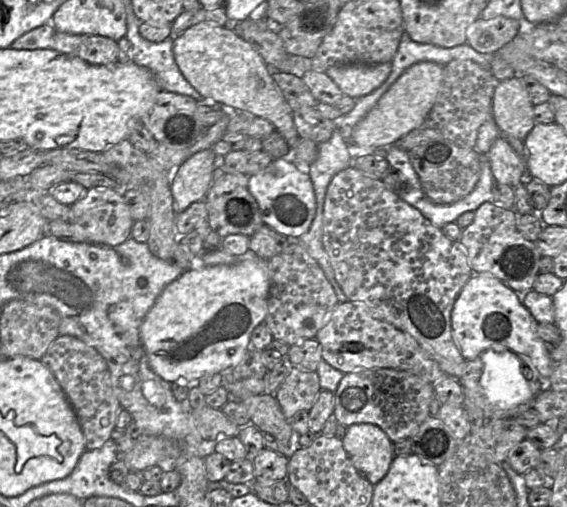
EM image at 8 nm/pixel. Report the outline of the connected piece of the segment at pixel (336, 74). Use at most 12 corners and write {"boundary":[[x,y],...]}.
{"boundary":[[391,62],[333,65],[325,73],[359,98],[389,77]]}

